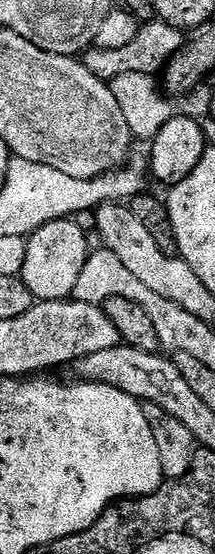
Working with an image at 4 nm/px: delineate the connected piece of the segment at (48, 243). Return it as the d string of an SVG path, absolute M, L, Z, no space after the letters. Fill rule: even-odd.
M73 219L52 221L30 233L28 240L27 263L23 265L21 278L27 283L34 298L42 301L64 301L72 298L75 283L89 259L87 232L77 226Z

